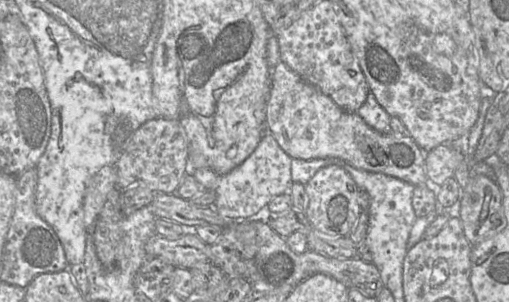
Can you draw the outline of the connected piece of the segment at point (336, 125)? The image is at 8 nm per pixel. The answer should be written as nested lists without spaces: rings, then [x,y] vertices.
[[[279,62],[271,72],[271,87],[266,104],[265,129],[272,134],[279,146],[291,158],[339,159],[361,170],[383,173],[396,177],[413,186],[426,185],[426,177],[436,187],[454,177],[455,169],[463,154],[450,144],[441,144],[429,152],[423,151],[410,136],[389,132],[377,132],[356,113],[340,108],[329,96],[304,81],[285,63]]]

